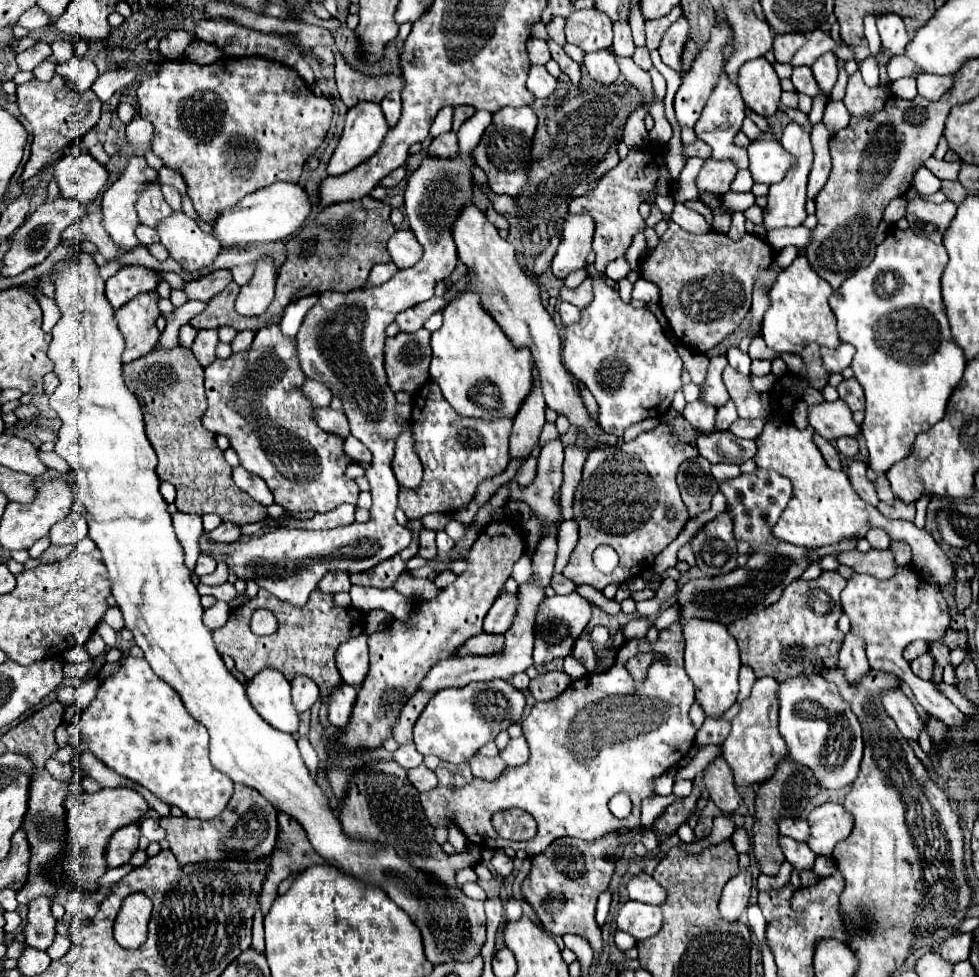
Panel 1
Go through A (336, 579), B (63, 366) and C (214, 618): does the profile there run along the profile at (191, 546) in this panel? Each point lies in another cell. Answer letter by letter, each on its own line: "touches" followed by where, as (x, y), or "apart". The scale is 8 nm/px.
A: apart
B: touches (180, 544)
C: apart

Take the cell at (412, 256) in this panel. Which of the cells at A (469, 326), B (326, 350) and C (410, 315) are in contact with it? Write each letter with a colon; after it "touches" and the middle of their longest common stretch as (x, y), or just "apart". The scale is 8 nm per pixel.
A: apart
B: touches (421, 247)
C: apart

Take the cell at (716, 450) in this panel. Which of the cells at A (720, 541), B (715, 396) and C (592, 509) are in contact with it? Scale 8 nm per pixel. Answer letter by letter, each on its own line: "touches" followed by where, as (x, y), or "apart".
A: apart
B: apart
C: touches (695, 443)

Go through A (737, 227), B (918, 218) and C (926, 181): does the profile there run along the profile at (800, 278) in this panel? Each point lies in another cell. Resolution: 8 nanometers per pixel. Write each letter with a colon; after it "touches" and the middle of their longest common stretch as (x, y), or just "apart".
A: apart
B: apart
C: apart

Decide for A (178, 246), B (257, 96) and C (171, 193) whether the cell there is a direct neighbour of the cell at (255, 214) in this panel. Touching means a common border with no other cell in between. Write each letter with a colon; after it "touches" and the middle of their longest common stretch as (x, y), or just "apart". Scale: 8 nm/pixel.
A: touches (215, 238)
B: touches (252, 193)
C: apart

